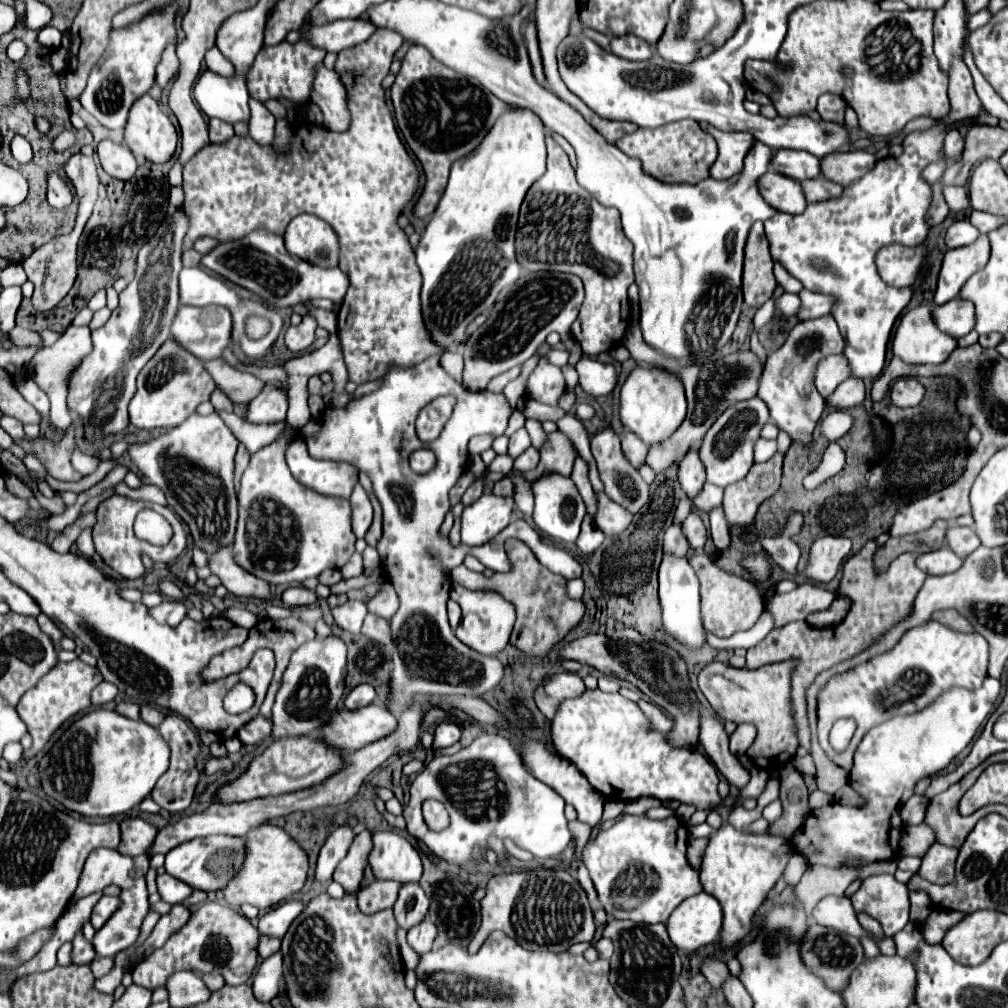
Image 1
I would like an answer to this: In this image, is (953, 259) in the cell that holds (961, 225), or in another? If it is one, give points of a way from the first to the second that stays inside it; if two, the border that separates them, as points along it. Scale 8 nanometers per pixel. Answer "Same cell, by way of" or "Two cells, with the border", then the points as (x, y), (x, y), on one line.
Two cells, with the border (947, 249), (961, 248), (962, 246), (973, 244), (980, 237), (981, 233)

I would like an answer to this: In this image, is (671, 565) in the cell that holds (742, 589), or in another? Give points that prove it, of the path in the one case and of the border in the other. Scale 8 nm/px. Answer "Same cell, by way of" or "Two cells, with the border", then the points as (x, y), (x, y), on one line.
Two cells, with the border (688, 556), (690, 564), (692, 565), (692, 568), (696, 571), (697, 577), (699, 578), (701, 619), (705, 630)

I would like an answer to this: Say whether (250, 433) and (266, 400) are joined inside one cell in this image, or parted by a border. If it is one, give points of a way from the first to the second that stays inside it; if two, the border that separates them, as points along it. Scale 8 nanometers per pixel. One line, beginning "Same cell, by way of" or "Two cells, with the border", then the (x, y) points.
Two cells, with the border (244, 414), (245, 419), (249, 420), (251, 423), (254, 424), (281, 423), (281, 421), (286, 421)

